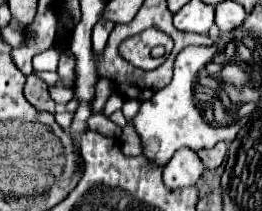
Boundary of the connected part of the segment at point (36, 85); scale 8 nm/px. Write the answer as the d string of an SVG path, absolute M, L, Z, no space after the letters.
M36 75L28 77L26 87L24 87L24 95L38 111L48 111L48 113L56 111L56 103L48 95L48 85L42 79L38 79Z

